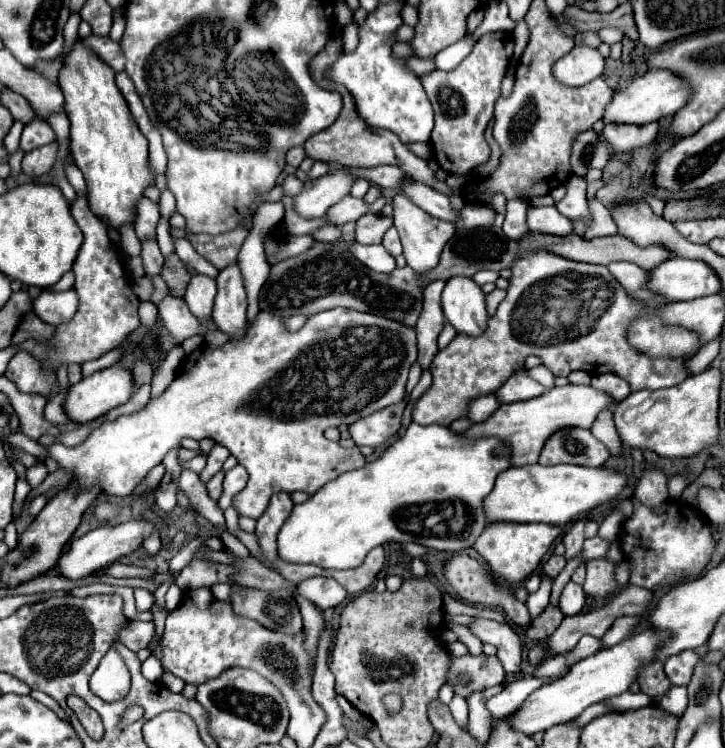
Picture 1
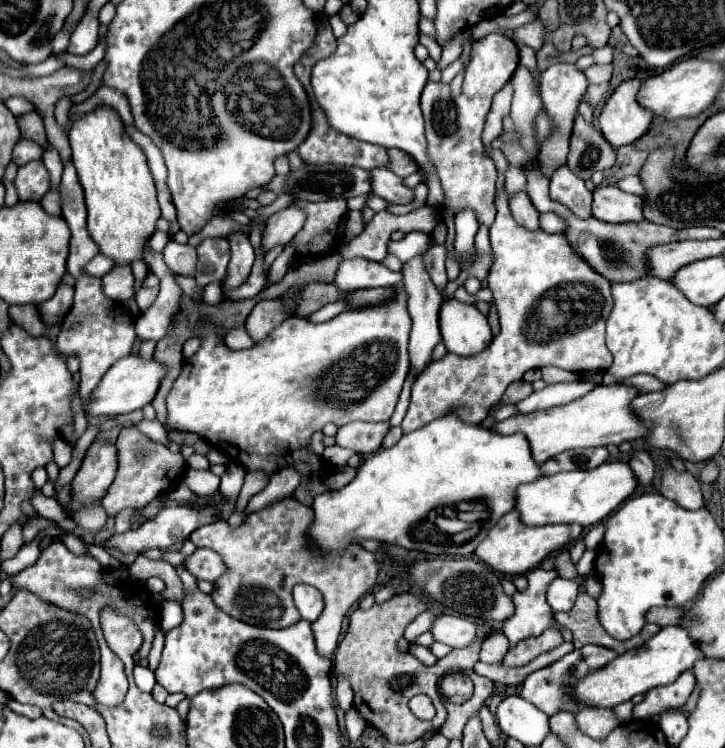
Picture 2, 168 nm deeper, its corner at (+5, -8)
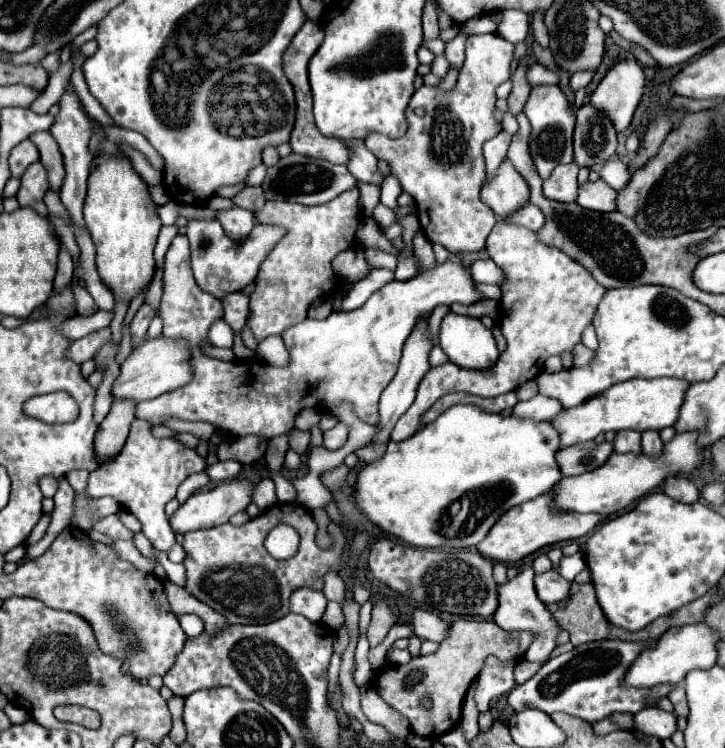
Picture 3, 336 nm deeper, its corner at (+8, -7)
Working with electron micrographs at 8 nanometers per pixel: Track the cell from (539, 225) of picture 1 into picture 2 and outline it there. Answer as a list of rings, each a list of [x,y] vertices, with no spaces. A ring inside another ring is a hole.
[[[526,192],[512,194],[510,200],[508,200],[508,204],[510,204],[510,212],[512,212],[514,220],[520,226],[524,226],[528,230],[538,230],[540,228],[538,226],[538,210],[534,208],[534,204],[530,202],[530,198],[528,198]]]

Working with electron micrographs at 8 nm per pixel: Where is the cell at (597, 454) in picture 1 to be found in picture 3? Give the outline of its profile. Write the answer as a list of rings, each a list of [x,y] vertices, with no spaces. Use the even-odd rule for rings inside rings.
[[[589,441],[589,443],[571,445],[571,447],[561,449],[555,455],[555,459],[557,459],[561,473],[569,477],[569,475],[581,475],[581,473],[593,471],[595,467],[603,465],[607,457],[611,455],[611,451],[613,451],[613,445],[609,443],[597,445],[595,441]]]

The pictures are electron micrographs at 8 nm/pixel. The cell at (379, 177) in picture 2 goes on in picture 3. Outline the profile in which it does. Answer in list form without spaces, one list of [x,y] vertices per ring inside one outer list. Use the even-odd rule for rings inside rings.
[[[353,139],[353,141],[347,141],[351,145],[351,159],[347,163],[351,175],[357,179],[357,181],[363,181],[363,183],[371,183],[371,185],[381,185],[383,183],[383,175],[379,173],[377,169],[377,157],[365,149],[363,141],[359,139]]]

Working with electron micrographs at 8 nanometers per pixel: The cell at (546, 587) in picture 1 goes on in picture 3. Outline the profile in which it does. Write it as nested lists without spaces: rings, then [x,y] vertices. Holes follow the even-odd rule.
[[[525,569],[521,571],[515,579],[507,581],[505,585],[499,585],[497,587],[497,593],[499,593],[499,607],[493,615],[493,621],[505,629],[505,631],[529,631],[535,635],[531,647],[529,647],[529,653],[525,653],[525,659],[527,661],[541,661],[545,663],[549,659],[549,653],[555,649],[555,639],[561,631],[559,623],[555,621],[555,617],[551,615],[551,611],[547,609],[545,603],[539,601],[537,593],[535,593],[535,585],[533,585],[533,569]]]

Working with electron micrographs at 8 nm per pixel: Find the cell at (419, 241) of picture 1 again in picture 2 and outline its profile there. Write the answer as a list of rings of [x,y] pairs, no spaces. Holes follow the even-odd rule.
[[[416,256],[412,260],[408,260],[402,268],[404,274],[404,290],[408,294],[408,312],[412,318],[412,332],[410,332],[410,344],[408,344],[408,352],[410,352],[410,372],[414,376],[418,376],[430,362],[432,362],[432,348],[442,340],[440,338],[440,328],[438,328],[438,312],[442,306],[442,296],[438,292],[438,288],[432,284],[422,256]]]

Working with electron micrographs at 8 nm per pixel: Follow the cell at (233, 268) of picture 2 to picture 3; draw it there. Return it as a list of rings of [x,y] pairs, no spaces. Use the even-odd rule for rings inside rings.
[[[233,207],[227,211],[217,211],[217,221],[223,225],[227,237],[231,237],[233,241],[243,241],[247,239],[247,235],[251,233],[253,225],[255,225],[255,215],[247,209],[241,207]]]

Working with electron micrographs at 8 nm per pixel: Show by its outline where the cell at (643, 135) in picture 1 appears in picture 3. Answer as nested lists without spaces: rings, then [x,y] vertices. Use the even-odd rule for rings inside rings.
[[[633,61],[615,63],[589,95],[589,103],[611,119],[617,133],[623,133],[631,121],[645,91],[643,67]]]

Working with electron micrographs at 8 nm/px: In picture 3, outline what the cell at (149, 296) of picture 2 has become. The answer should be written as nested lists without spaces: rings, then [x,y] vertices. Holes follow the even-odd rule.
[[[143,303],[141,309],[135,313],[133,321],[131,321],[131,335],[133,335],[133,347],[137,347],[139,343],[145,341],[145,333],[147,327],[151,323],[151,319],[155,317],[155,309],[149,303]]]

